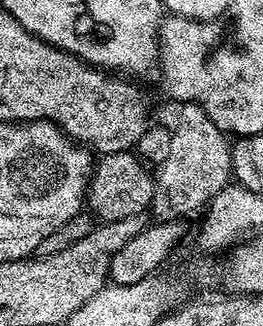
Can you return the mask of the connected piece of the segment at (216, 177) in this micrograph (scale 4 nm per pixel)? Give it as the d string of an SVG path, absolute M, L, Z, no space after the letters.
M196 103L180 105L179 112L175 118L175 126L170 127L171 143L170 151L163 163L158 167L154 179L154 192L152 202L150 204L150 213L152 217L159 222L181 220L185 215L193 213L195 210L204 209L210 201L214 199L222 191L228 187L232 179L233 159L232 145L226 133L221 132L210 118L207 112L199 107Z

